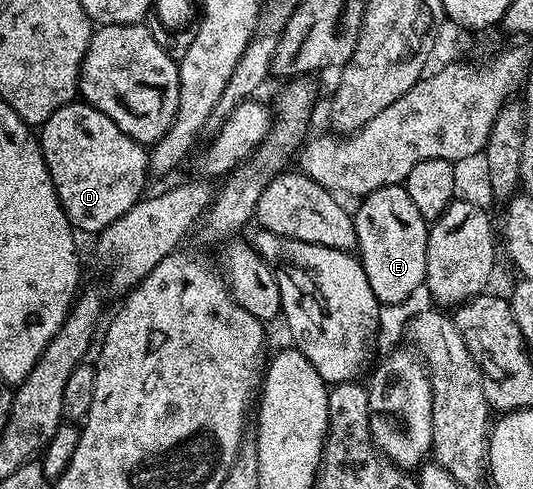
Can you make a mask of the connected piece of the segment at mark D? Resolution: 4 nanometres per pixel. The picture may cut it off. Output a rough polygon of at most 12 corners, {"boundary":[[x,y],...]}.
{"boundary":[[75,101],[41,124],[75,232],[143,198],[147,148]]}

